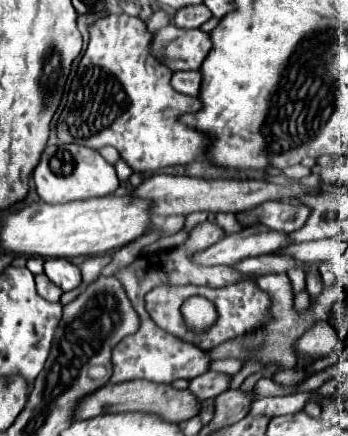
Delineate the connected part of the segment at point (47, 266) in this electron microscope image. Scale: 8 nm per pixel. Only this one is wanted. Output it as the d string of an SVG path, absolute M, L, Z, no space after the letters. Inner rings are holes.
M46 259L44 263L44 273L48 275L48 279L58 285L62 291L72 291L80 285L82 281L82 273L80 269L70 263L68 259Z

